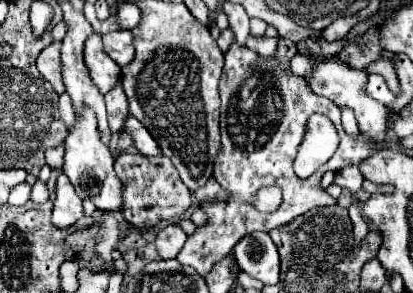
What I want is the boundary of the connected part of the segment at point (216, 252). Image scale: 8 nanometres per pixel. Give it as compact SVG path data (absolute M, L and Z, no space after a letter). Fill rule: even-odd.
M279 40L279 48L273 58L265 58L265 70L263 58L249 50L247 46L231 44L231 48L225 54L225 66L223 66L223 80L221 84L225 88L219 88L221 92L221 148L215 158L213 176L221 184L223 190L231 194L231 200L209 200L201 204L201 210L207 214L207 222L203 226L197 226L193 234L187 236L185 246L181 248L177 260L181 264L193 266L199 276L207 276L211 272L211 266L219 262L219 258L225 258L233 246L247 234L261 230L269 232L277 226L283 226L291 222L293 218L305 214L307 210L315 206L333 206L337 204L335 198L327 194L327 190L321 188L321 176L327 170L341 170L349 164L359 164L369 154L369 142L363 136L351 138L341 128L341 116L339 108L323 96L317 96L309 90L305 80L301 76L293 76L289 72L289 60L295 56L297 48L291 40ZM253 74L259 78L265 78L265 88L255 88L253 102L241 102L239 92L243 82L247 82ZM311 114L325 114L335 124L341 144L337 152L333 154L333 162L327 162L309 178L299 178L293 172L293 158L297 154L297 146L303 138L305 122ZM265 186L279 186L282 191L282 202L277 212L259 212L253 206L255 194Z

